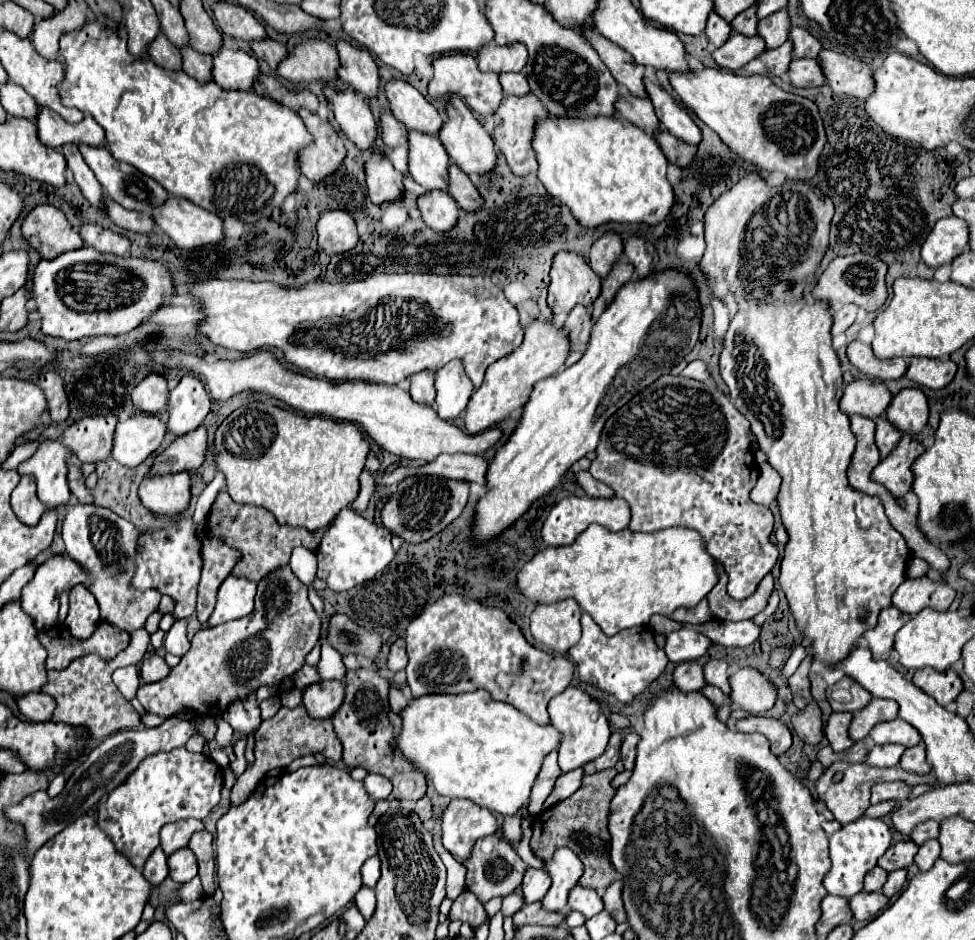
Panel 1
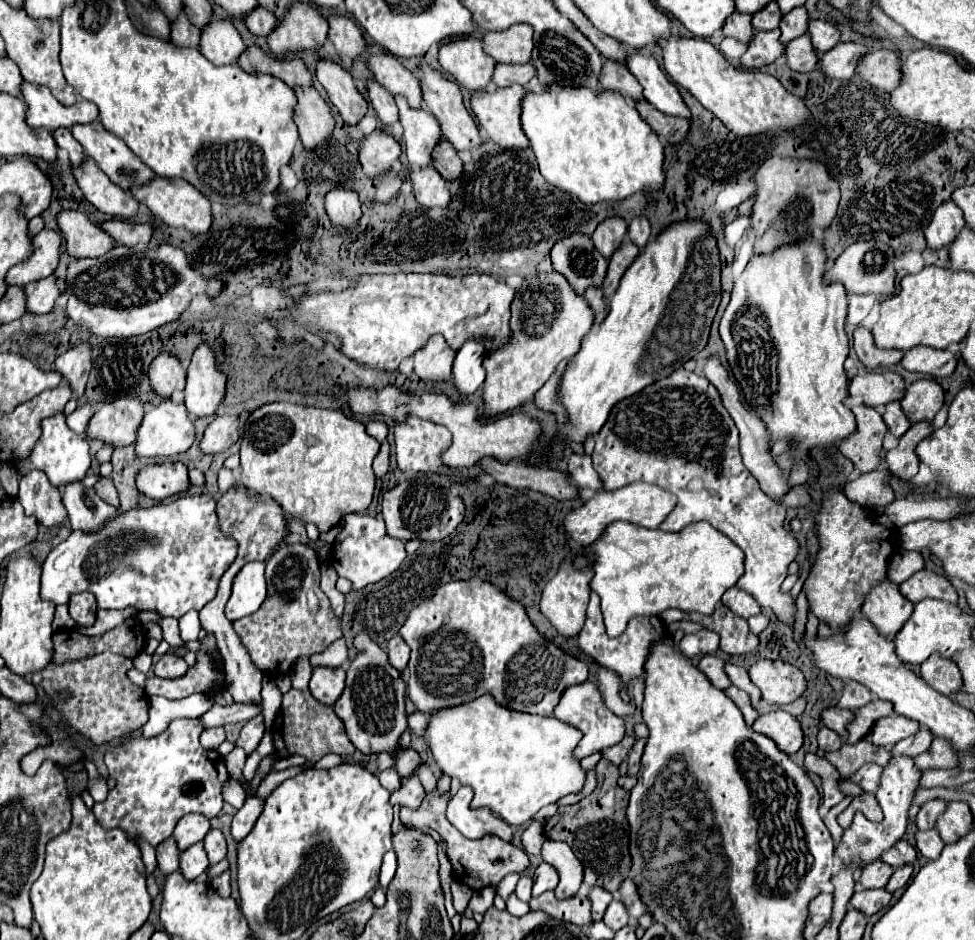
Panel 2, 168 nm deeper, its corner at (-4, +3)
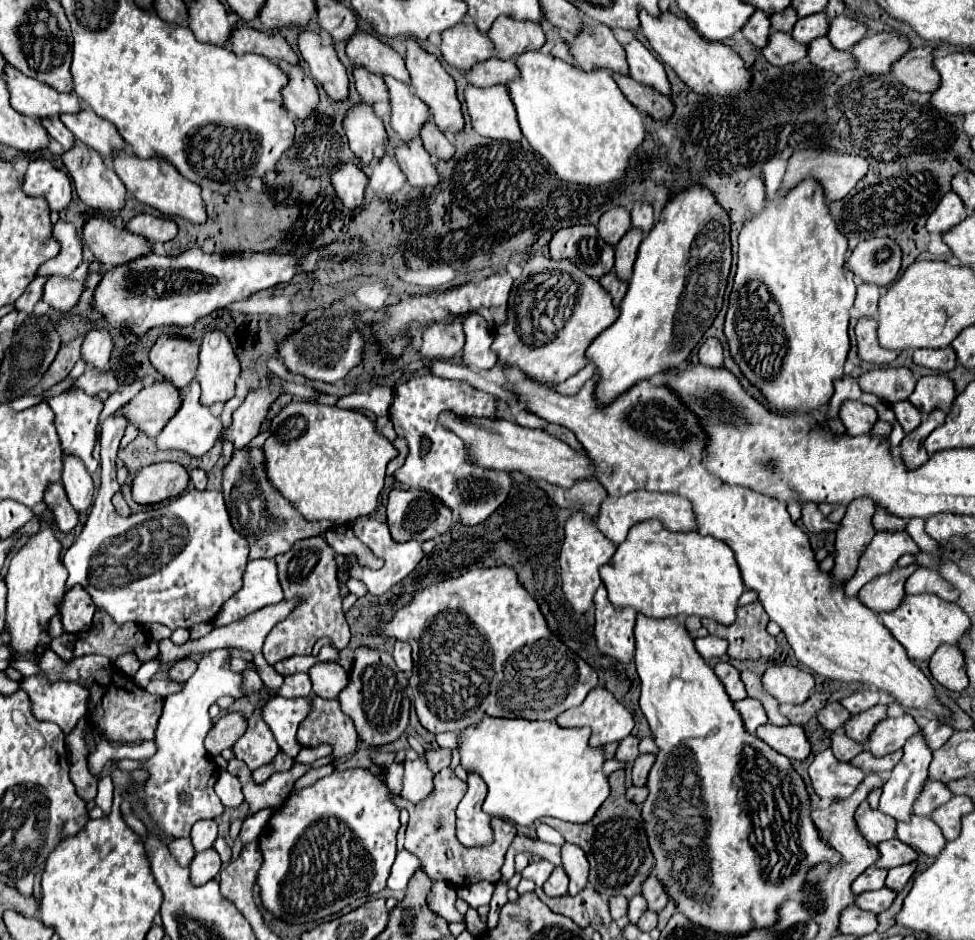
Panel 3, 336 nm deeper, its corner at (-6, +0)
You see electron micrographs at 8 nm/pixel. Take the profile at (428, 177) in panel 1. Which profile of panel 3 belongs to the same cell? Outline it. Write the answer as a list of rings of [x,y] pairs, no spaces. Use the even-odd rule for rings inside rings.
[[[392,77],[382,79],[390,93],[390,107],[392,107],[390,125],[404,141],[410,141],[412,137],[420,135],[420,127],[432,119],[428,107],[414,95],[410,85]]]

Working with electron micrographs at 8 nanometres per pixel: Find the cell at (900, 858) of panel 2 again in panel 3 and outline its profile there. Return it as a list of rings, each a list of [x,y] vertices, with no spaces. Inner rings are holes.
[[[896,837],[880,843],[878,851],[880,851],[880,859],[876,861],[876,867],[882,867],[882,869],[892,869],[892,867],[904,865],[904,863],[912,863],[918,857],[918,853],[912,847],[908,847],[906,843],[902,843]]]

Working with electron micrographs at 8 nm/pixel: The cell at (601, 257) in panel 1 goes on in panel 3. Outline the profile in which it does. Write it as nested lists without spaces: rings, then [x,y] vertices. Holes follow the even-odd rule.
[[[612,207],[612,209],[608,209],[600,217],[600,223],[598,223],[600,237],[606,243],[614,243],[614,245],[624,237],[624,233],[628,229],[630,229],[630,213],[624,207]]]

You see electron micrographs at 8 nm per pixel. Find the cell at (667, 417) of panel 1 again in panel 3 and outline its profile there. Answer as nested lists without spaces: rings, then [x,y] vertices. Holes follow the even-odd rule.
[[[502,365],[502,373],[506,381],[512,385],[512,395],[524,407],[524,411],[548,423],[558,423],[570,429],[576,435],[576,439],[580,439],[586,453],[594,459],[598,467],[598,481],[606,487],[610,499],[618,499],[618,495],[626,495],[630,491],[640,489],[676,493],[690,499],[698,521],[698,533],[712,535],[714,539],[724,541],[734,551],[746,589],[758,593],[758,601],[762,603],[764,611],[772,621],[776,621],[782,627],[788,643],[796,653],[796,659],[802,665],[828,679],[860,681],[878,687],[880,691],[888,691],[904,707],[924,707],[934,711],[938,717],[950,715],[950,711],[936,701],[934,687],[928,681],[928,677],[920,671],[920,667],[914,661],[908,659],[906,649],[890,635],[890,631],[886,631],[878,615],[866,605],[862,605],[858,597],[846,597],[844,583],[834,583],[832,573],[820,571],[820,565],[814,557],[806,533],[790,519],[786,505],[778,499],[760,495],[754,489],[728,485],[704,469],[704,433],[698,425],[698,419],[682,405],[682,401],[668,387],[640,381],[630,391],[614,399],[610,405],[600,405],[596,403],[594,395],[598,375],[588,379],[576,395],[560,395],[558,391],[554,391],[552,383],[538,383],[530,379],[526,373],[518,371],[516,367]]]

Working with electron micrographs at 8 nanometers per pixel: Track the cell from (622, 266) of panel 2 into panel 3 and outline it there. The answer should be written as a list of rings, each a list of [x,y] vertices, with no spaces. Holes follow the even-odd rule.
[[[632,227],[620,239],[620,243],[616,245],[616,265],[614,265],[614,271],[616,271],[616,275],[622,281],[628,281],[630,275],[632,275],[632,267],[634,267],[634,261],[636,261],[636,255],[638,255],[638,245],[640,245],[642,237],[644,237],[644,233]]]

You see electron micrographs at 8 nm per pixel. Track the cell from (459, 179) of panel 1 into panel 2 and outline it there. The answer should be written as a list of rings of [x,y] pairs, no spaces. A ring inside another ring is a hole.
[[[442,140],[434,154],[434,168],[440,172],[440,176],[444,176],[444,180],[456,180],[462,176],[464,172],[464,166],[462,166],[462,160],[458,158],[458,152],[452,148],[450,142]]]

